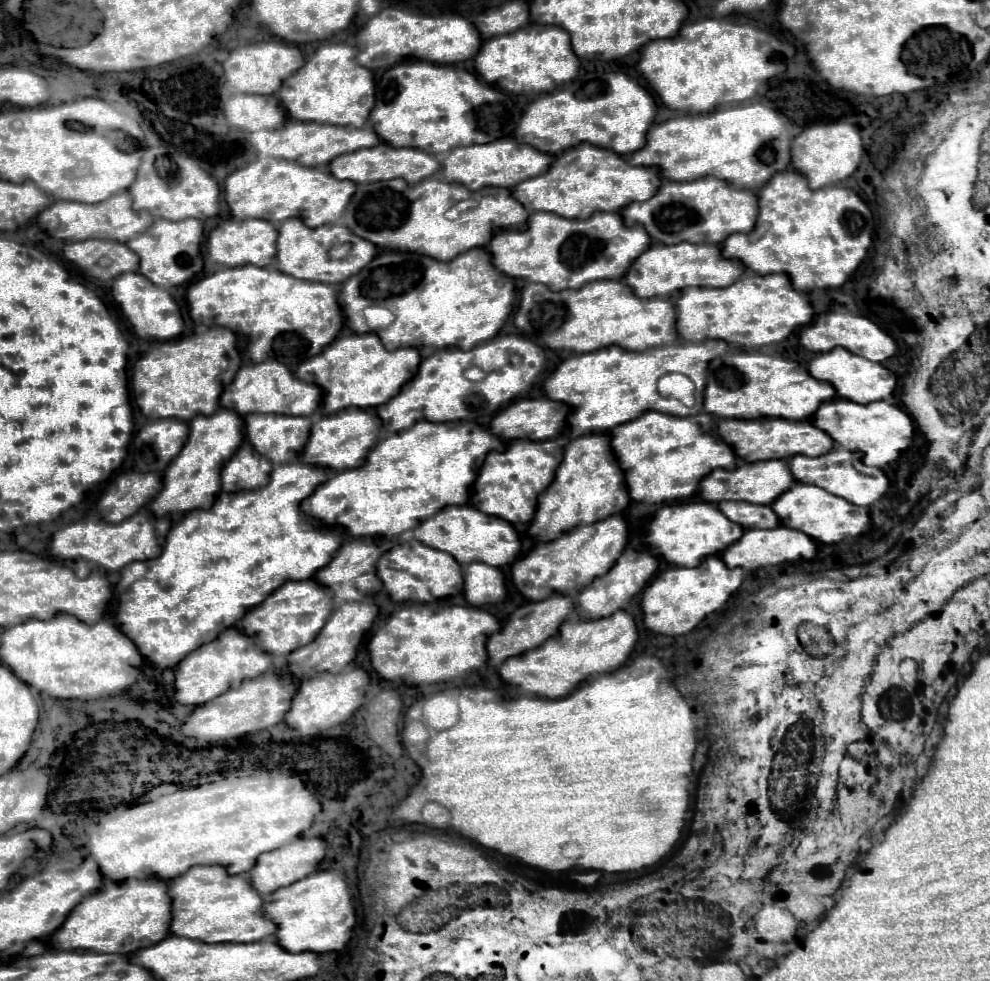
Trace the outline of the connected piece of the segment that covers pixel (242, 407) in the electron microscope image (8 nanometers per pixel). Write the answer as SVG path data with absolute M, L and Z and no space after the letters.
M265 360L259 364L249 364L239 368L235 380L225 386L225 392L221 396L221 404L229 410L235 410L241 416L247 416L251 412L259 414L293 414L293 416L311 416L315 414L323 404L323 388L317 384L307 384L281 362L277 360Z

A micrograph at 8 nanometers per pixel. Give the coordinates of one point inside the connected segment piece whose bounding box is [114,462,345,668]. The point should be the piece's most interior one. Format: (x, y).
(220, 563)

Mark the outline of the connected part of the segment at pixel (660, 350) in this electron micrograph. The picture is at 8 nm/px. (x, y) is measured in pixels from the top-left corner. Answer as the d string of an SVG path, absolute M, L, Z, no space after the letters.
M703 340L703 342L685 342L685 344L673 344L673 346L657 346L657 348L647 348L647 350L641 350L641 352L623 350L619 346L607 346L607 348L601 348L601 350L595 350L595 352L575 354L571 358L567 358L547 378L545 392L547 392L549 398L565 402L565 404L569 404L573 408L573 414L571 414L573 436L591 434L591 432L609 432L609 430L613 430L619 424L635 420L637 416L641 416L647 410L657 410L657 412L665 412L665 414L683 416L681 402L661 396L659 390L657 390L657 380L663 374L681 372L681 374L687 374L693 382L703 382L703 392L705 392L705 380L707 380L707 366L709 366L709 362L715 356L721 356L721 354L733 352L733 350L735 348L731 348L723 340Z

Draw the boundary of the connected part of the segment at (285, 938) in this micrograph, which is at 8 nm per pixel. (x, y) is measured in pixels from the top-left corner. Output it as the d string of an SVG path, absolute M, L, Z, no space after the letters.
M319 870L295 884L276 890L264 901L263 910L278 926L277 942L289 952L317 950L317 954L323 954L341 950L349 942L355 926L353 896L345 876L337 870Z

